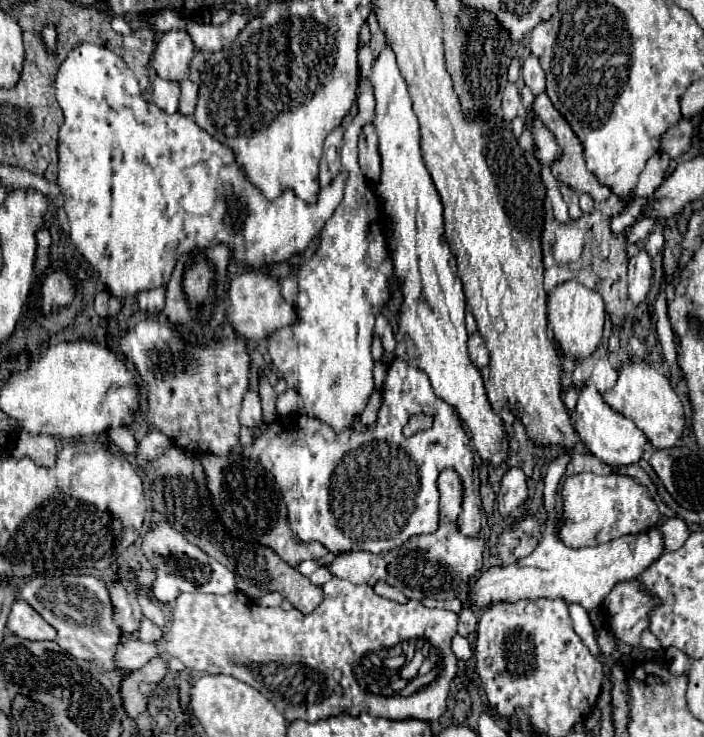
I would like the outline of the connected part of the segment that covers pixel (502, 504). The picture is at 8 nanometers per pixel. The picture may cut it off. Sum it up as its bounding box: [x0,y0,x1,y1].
[498,469,528,517]

